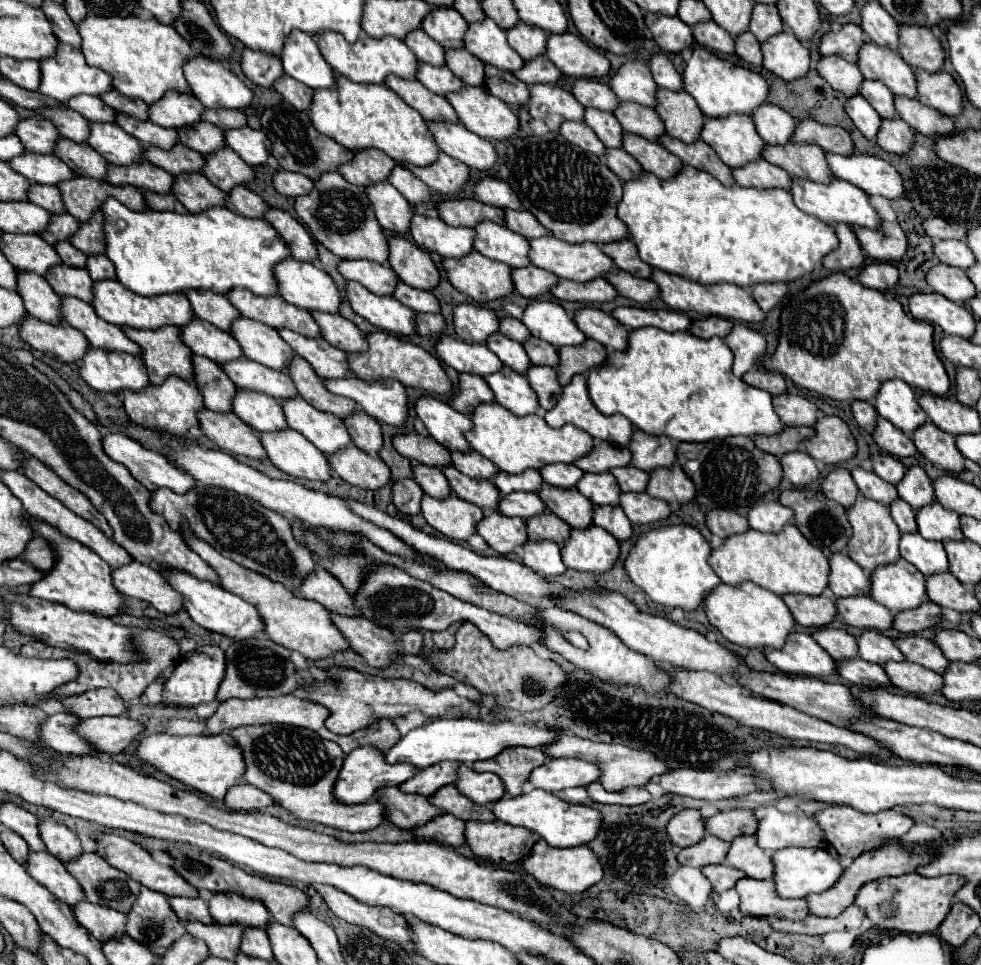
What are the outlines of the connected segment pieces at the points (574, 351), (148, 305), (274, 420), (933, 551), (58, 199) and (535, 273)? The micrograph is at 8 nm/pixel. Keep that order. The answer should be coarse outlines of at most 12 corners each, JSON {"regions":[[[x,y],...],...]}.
{"regions":[[[589,339],[559,349],[561,385],[577,373],[603,365],[607,349]],[[97,281],[95,313],[133,329],[185,327],[195,319],[183,293],[139,297]],[[239,389],[233,413],[261,433],[287,429],[283,405]],[[901,535],[901,557],[923,575],[949,571],[943,543]],[[33,185],[29,201],[51,215],[65,213],[59,189]],[[535,265],[513,269],[515,289],[537,299],[561,279]]]}

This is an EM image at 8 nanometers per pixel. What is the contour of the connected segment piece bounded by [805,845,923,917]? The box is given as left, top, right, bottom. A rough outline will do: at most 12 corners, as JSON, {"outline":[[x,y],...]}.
{"outline":[[895,845],[865,851],[825,893],[805,897],[809,913],[837,917],[863,883],[905,875],[923,861]]}

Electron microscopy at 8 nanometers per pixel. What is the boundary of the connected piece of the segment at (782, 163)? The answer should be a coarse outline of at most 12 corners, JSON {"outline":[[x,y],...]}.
{"outline":[[767,145],[763,159],[793,177],[831,183],[817,145]]}

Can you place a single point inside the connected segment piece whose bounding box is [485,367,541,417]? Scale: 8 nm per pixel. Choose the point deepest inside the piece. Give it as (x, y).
(512, 390)

